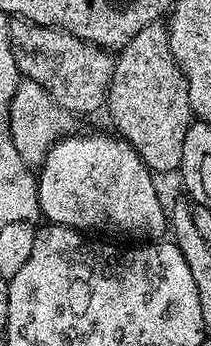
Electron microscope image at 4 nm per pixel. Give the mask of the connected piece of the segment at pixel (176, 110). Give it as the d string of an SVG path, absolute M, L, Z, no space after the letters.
M162 20L141 27L141 31L137 31L137 35L133 35L133 39L129 39L129 43L125 43L125 47L118 50L113 79L107 92L105 113L111 116L111 121L115 124L114 132L137 150L140 159L152 174L174 174L178 170L181 151L185 151L185 131L189 131L193 123L193 114L189 103L189 87L179 65L173 59L167 26Z

